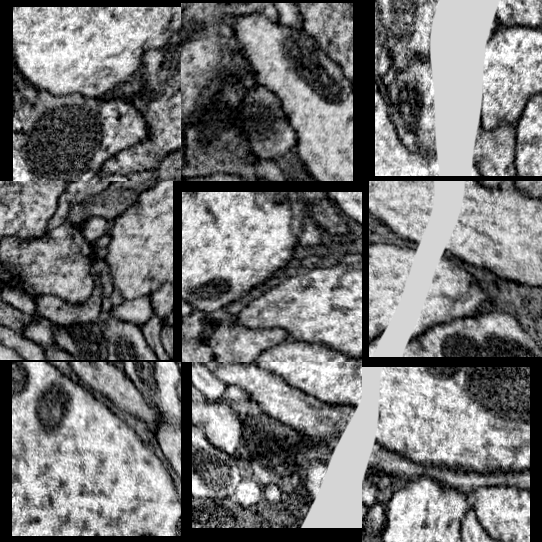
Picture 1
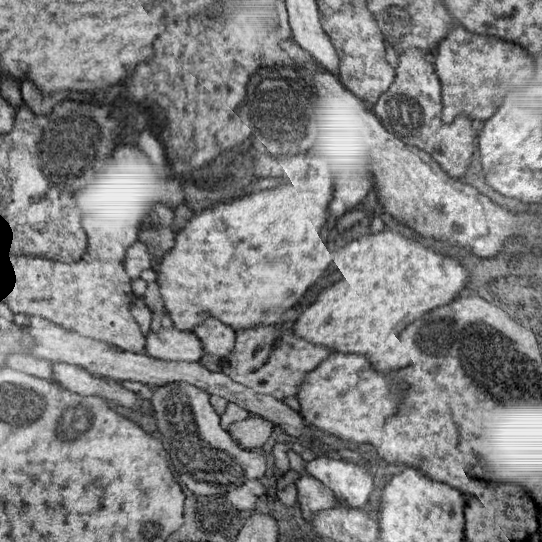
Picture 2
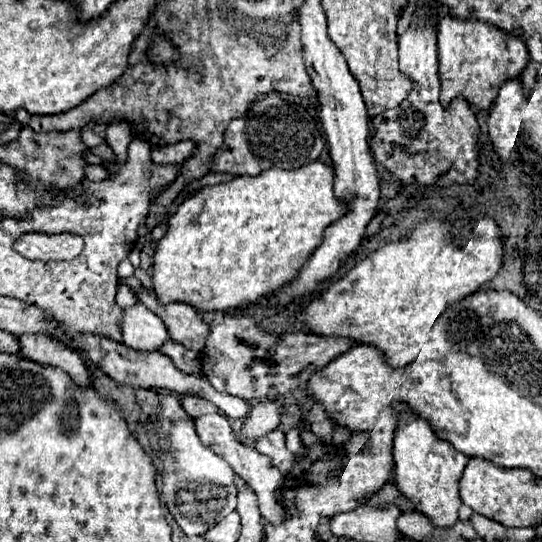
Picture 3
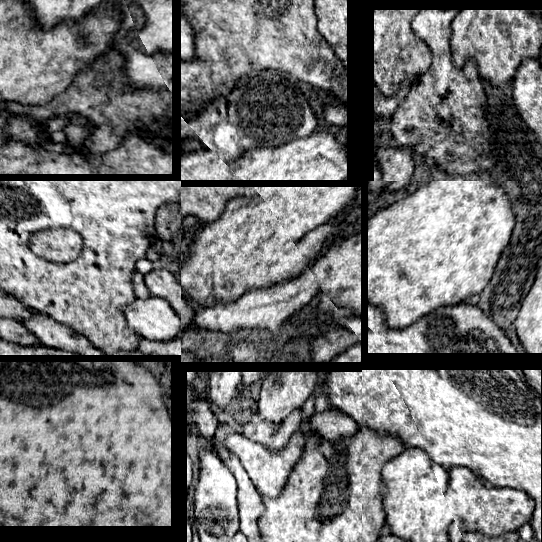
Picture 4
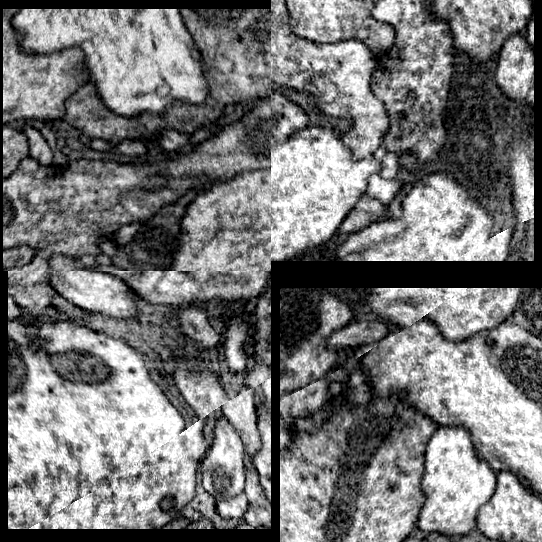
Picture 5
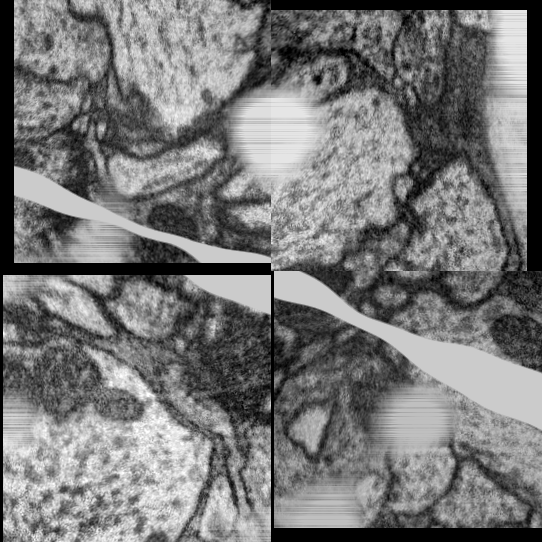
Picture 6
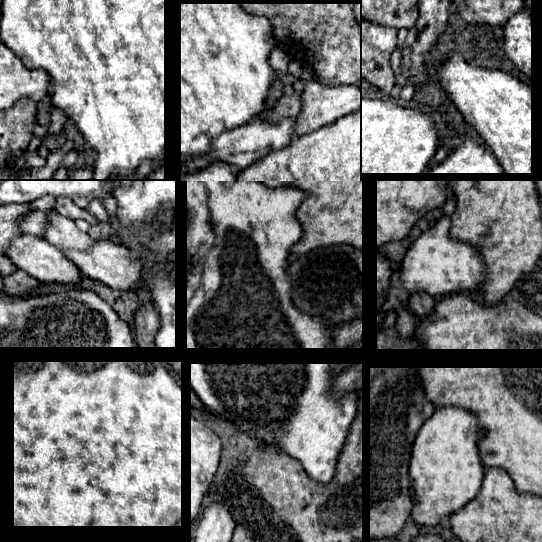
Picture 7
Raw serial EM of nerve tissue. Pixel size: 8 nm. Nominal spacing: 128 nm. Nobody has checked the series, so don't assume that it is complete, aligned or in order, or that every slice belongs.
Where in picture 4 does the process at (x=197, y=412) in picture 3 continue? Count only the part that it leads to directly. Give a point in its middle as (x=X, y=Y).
(x=224, y=380)

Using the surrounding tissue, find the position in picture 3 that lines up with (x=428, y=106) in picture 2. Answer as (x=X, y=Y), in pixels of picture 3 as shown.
(x=430, y=114)

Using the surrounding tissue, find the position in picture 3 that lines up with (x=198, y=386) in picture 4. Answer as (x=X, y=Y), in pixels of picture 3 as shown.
(x=172, y=380)

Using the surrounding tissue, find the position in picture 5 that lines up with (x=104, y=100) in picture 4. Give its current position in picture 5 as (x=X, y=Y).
(x=107, y=113)

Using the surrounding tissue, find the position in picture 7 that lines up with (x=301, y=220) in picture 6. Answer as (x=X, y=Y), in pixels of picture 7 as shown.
(x=322, y=203)

